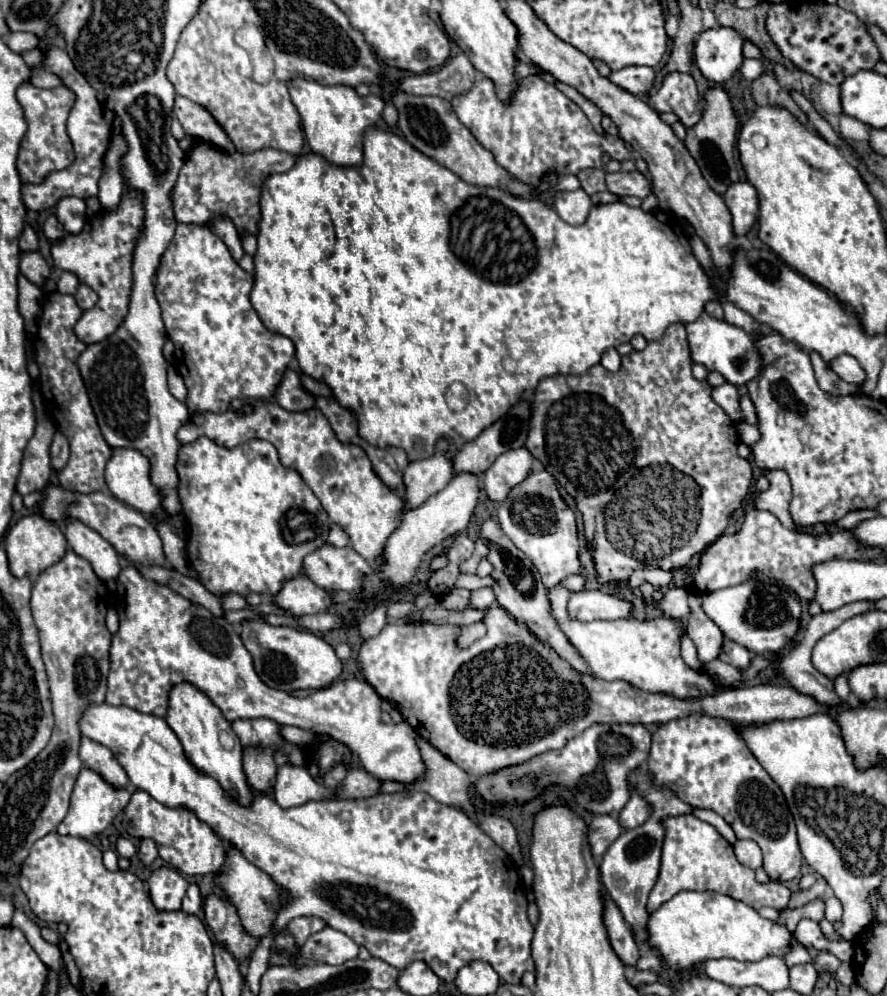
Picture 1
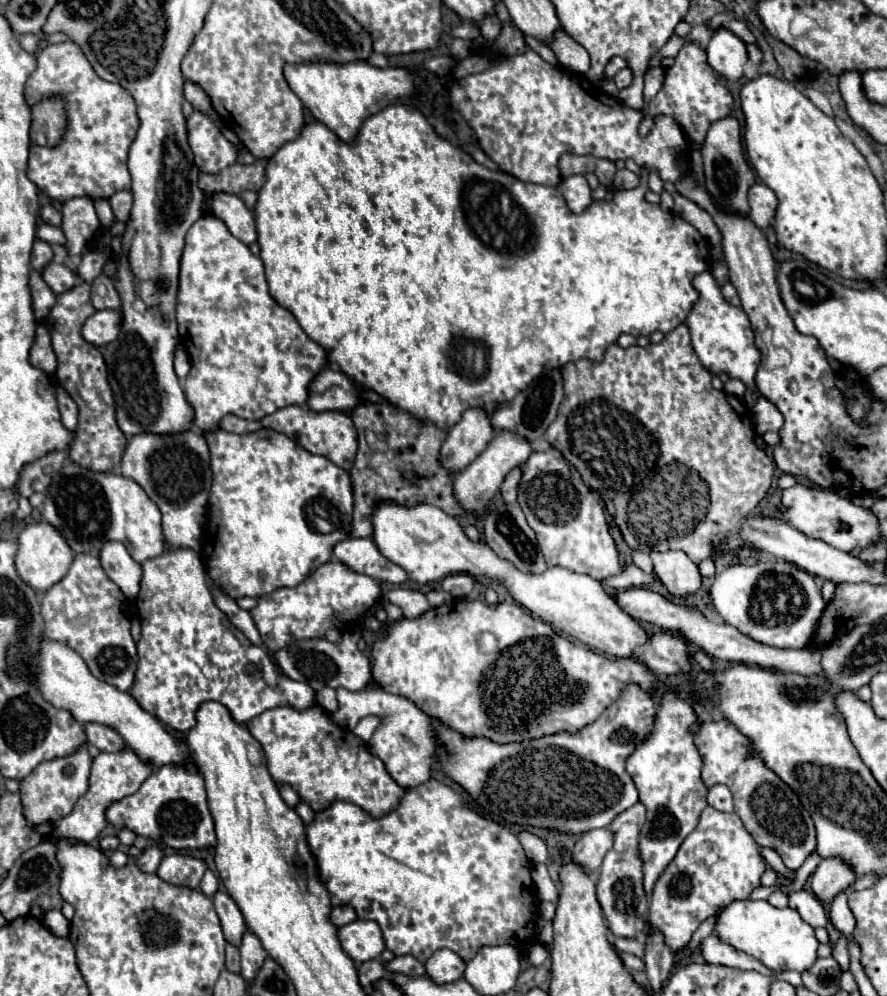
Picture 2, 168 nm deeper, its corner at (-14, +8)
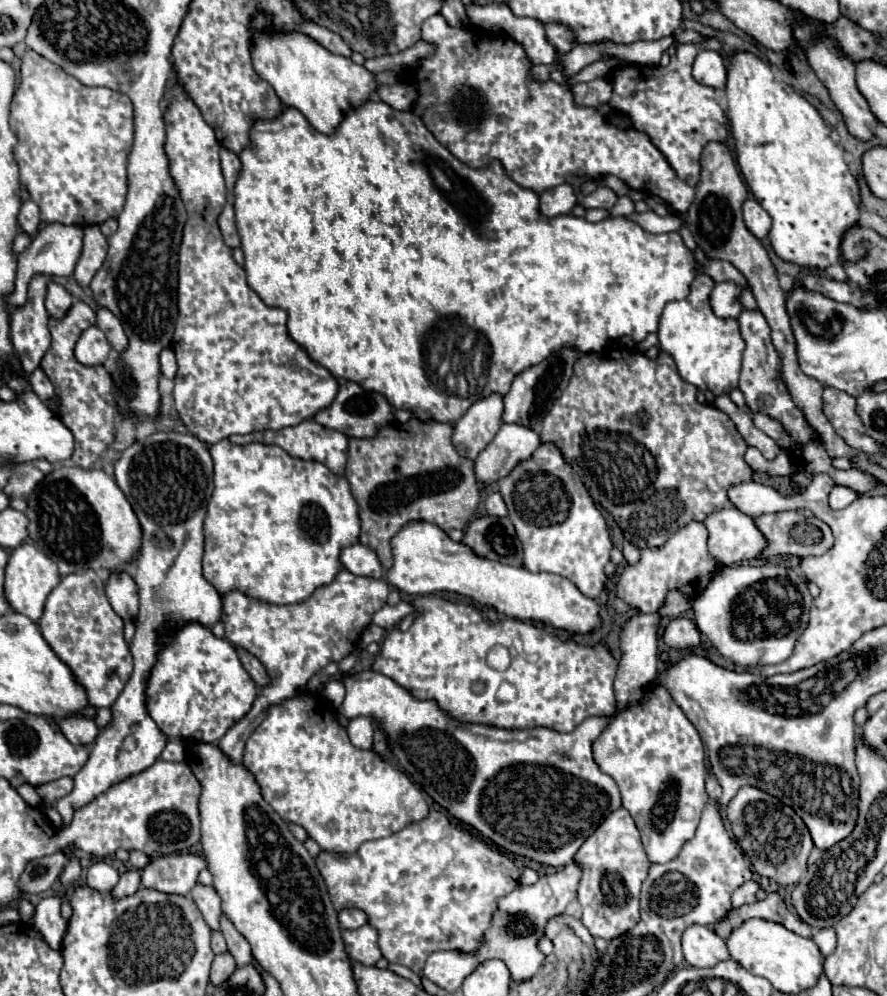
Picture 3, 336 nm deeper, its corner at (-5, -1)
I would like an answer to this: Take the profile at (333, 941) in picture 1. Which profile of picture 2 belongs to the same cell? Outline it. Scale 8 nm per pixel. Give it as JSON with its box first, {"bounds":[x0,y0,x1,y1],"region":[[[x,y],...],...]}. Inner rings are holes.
{"bounds":[339,919,385,963],"region":[[[357,919],[351,925],[343,925],[339,927],[339,939],[343,951],[357,963],[377,959],[385,949],[381,927],[375,921]]]}

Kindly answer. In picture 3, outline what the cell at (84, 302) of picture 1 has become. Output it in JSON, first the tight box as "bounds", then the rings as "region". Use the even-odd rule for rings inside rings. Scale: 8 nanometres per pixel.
{"bounds":[96,306,128,352],"region":[[[98,306],[98,310],[96,310],[96,326],[106,334],[106,338],[116,348],[116,352],[122,352],[128,346],[128,338],[126,338],[124,330],[122,330],[120,320],[108,308]]]}

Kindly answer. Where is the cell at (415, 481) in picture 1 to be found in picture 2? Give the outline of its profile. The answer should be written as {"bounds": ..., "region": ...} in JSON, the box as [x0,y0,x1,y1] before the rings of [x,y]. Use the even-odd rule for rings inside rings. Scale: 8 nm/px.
{"bounds":[441,407,495,473],"region":[[[471,407],[461,421],[449,429],[449,437],[441,447],[441,459],[453,473],[463,471],[495,437],[491,415],[481,407]]]}

